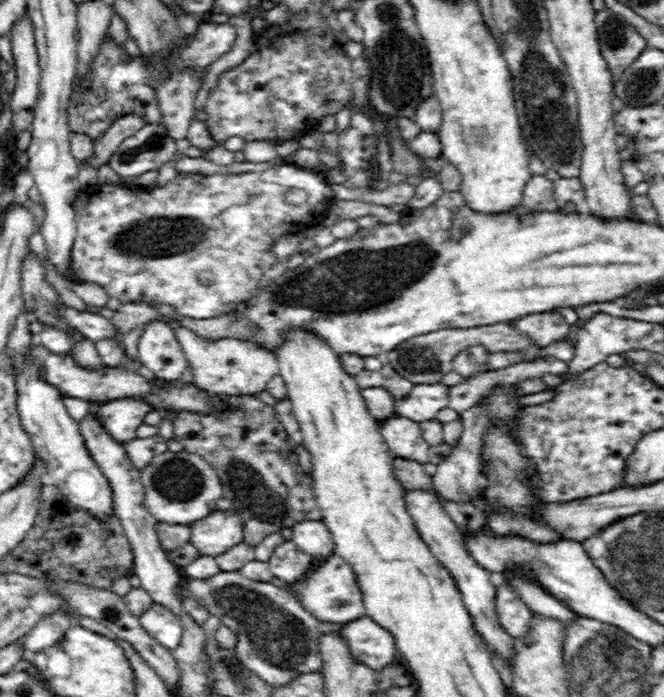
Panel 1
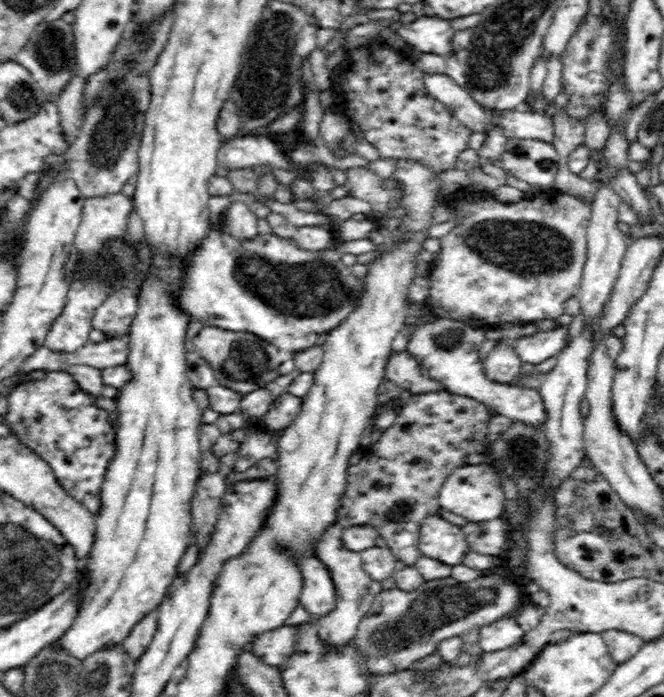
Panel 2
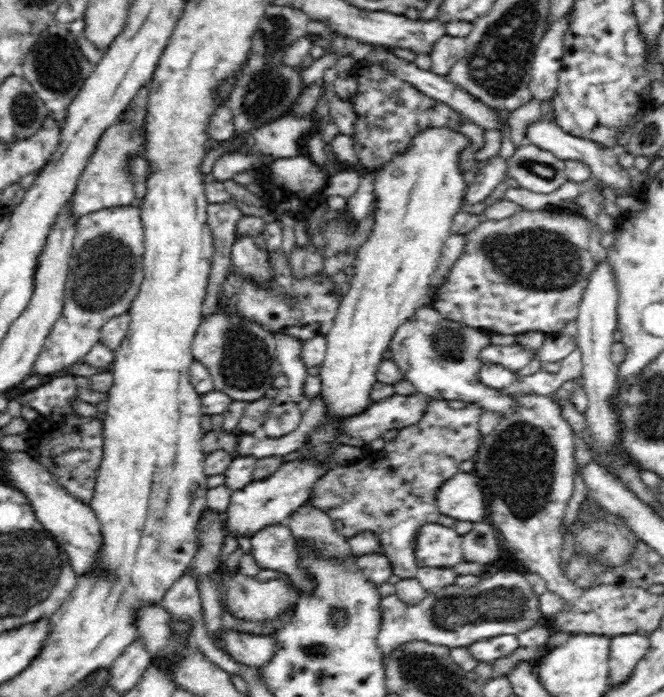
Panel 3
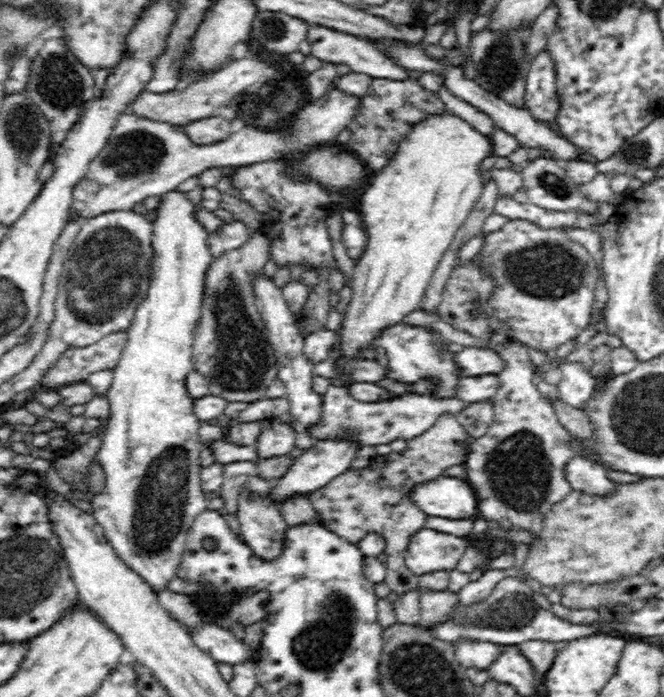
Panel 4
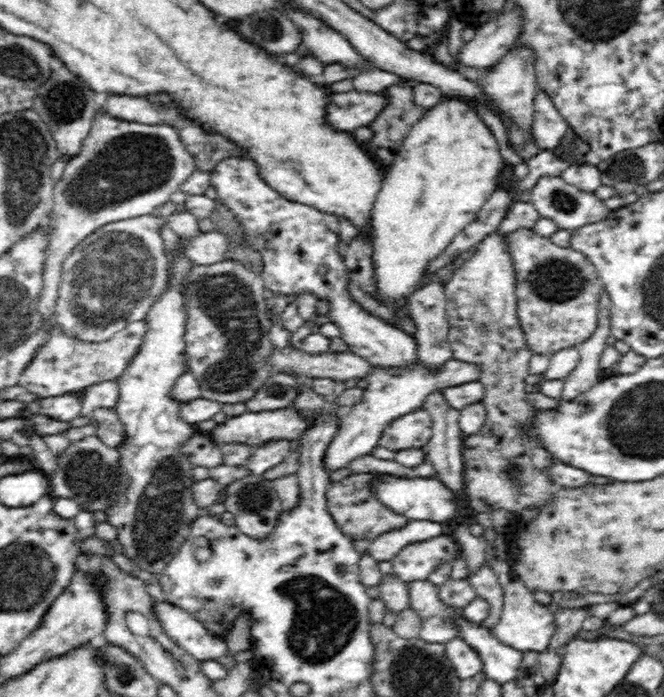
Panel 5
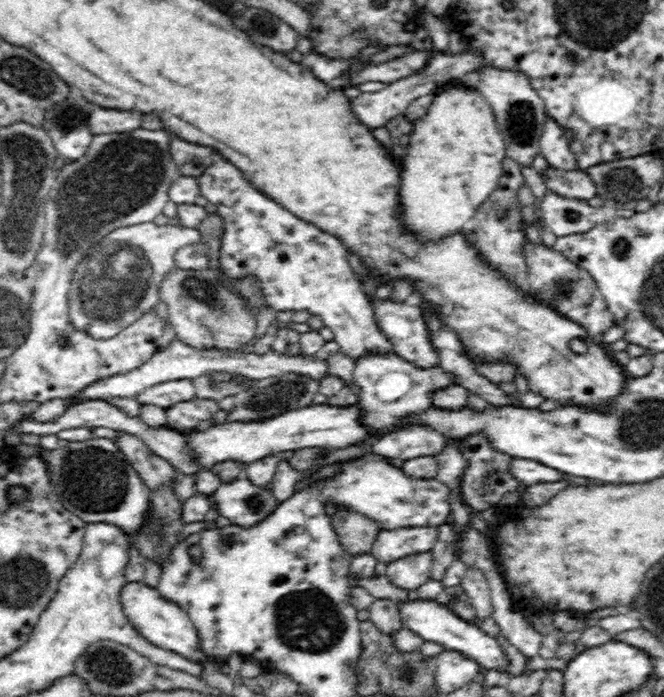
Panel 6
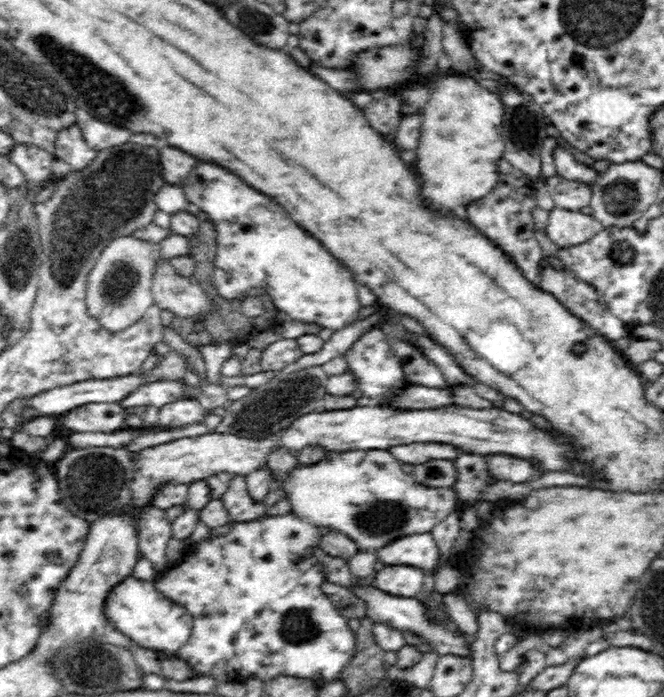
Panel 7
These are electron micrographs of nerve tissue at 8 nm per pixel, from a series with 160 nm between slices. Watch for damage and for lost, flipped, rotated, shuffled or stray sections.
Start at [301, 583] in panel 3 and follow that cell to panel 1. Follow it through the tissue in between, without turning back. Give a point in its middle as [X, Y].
[331, 594]

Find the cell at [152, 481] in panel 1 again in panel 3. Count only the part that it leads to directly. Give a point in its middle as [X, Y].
[462, 499]

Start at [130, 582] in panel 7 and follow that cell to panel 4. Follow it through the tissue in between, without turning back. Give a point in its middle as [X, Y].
[218, 643]

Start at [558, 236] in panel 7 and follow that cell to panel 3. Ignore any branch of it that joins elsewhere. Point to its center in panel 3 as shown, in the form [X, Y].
[533, 169]

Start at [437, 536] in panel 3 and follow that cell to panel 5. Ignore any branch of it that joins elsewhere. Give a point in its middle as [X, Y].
[416, 562]

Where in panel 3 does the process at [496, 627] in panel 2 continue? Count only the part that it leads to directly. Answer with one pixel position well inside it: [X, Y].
[489, 651]

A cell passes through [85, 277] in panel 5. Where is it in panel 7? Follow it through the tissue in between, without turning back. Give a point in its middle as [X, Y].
[119, 290]

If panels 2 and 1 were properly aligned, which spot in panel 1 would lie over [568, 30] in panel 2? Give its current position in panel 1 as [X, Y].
[95, 30]

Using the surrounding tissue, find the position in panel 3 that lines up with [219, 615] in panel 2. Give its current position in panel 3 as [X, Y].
[219, 615]

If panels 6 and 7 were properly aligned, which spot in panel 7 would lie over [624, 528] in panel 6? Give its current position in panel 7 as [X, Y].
[624, 528]

